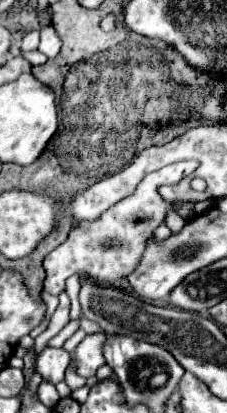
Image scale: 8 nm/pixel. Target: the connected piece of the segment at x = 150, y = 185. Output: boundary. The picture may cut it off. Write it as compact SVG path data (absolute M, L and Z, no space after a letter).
M179 161L173 165L167 165L159 171L148 174L137 187L137 191L121 203L115 203L101 219L95 219L93 223L79 223L71 229L65 243L55 247L45 259L43 267L47 271L45 277L45 289L53 295L59 295L65 289L65 279L73 273L89 275L91 279L97 279L99 283L109 283L121 277L127 277L133 267L137 267L141 259L141 251L145 249L145 239L153 235L153 231L165 221L167 209L171 209L171 203L165 203L161 195L157 193L162 185L173 185L191 175L197 169L197 161Z

